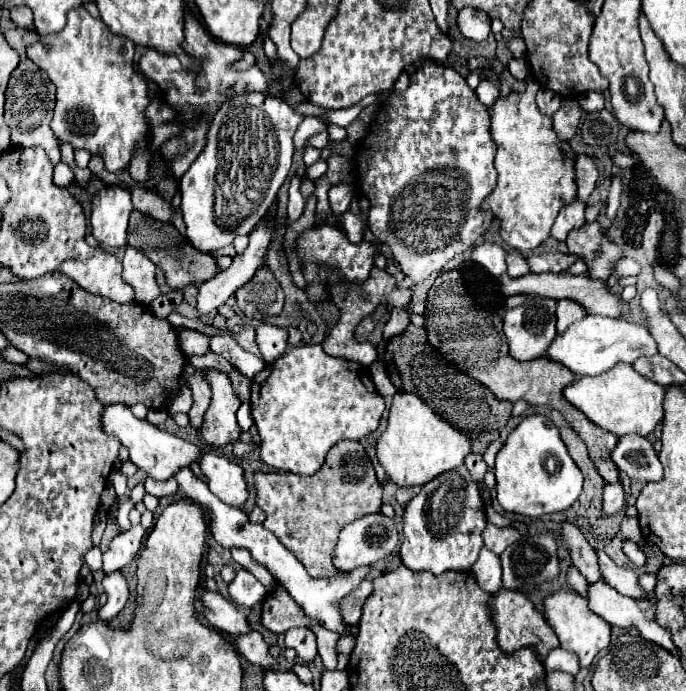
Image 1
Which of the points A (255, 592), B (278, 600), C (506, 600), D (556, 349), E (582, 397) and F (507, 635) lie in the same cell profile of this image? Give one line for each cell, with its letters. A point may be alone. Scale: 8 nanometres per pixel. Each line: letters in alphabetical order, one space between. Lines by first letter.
A
B
C F
D
E

